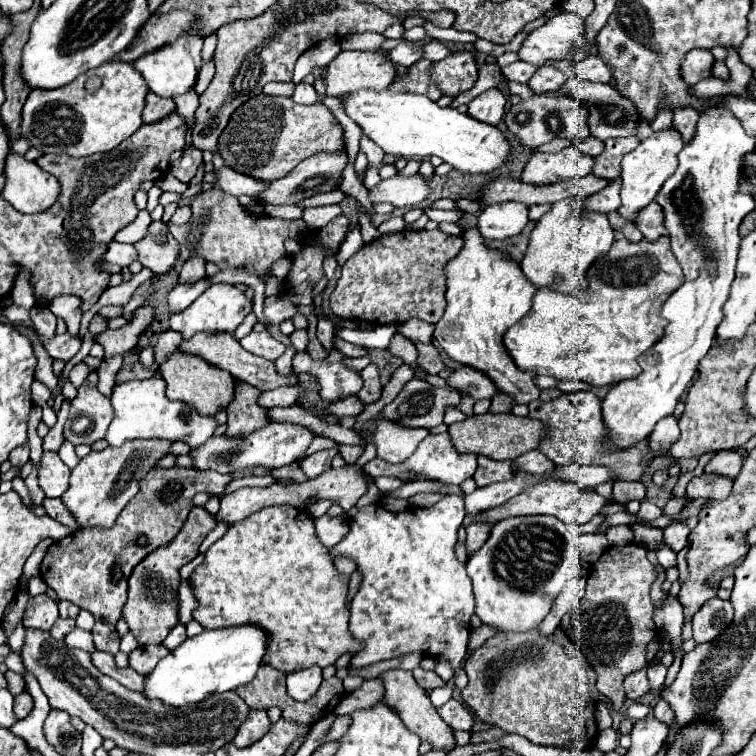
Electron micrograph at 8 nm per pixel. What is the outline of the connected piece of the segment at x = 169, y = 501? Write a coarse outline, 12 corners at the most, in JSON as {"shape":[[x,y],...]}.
{"shape":[[153,468],[113,528],[49,546],[41,578],[115,630],[131,570],[181,530],[229,474]]}

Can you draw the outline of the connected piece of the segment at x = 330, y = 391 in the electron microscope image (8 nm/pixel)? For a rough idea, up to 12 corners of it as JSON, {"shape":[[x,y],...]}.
{"shape":[[307,352],[293,356],[293,370],[313,374],[319,396],[331,402],[363,386],[357,372],[341,364],[315,362]]}

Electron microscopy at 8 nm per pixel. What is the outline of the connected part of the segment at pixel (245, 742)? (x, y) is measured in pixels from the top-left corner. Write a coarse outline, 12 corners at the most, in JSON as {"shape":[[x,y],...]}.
{"shape":[[253,710],[233,746],[247,748],[271,728],[267,710]]}

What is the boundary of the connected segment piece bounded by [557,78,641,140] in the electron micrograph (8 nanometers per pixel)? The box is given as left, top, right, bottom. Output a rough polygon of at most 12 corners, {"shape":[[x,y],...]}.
{"shape":[[571,78],[589,108],[591,136],[637,136],[641,114],[611,84]]}

